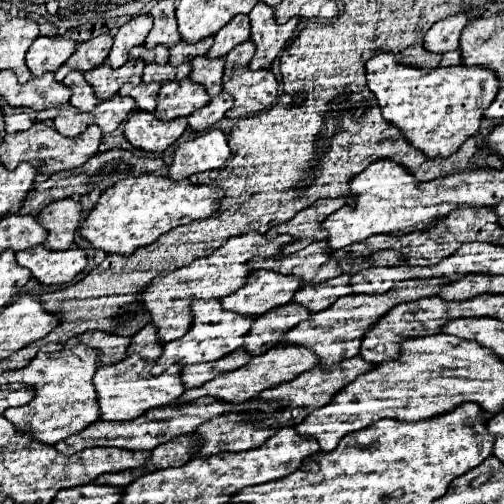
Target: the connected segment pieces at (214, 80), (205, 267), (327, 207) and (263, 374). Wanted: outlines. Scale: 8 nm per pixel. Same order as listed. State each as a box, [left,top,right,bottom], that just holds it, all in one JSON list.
[[188,56,224,98],[138,232,268,342],[268,198,352,240],[182,344,320,404]]

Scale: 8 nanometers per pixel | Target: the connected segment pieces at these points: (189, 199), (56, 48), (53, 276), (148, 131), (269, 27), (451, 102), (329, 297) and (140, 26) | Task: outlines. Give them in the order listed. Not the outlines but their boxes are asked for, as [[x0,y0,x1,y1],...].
[[80,174,222,256],[26,36,76,76],[16,246,88,284],[124,112,186,152],[250,4,298,70],[366,54,498,158],[294,284,354,312],[108,16,152,68]]

